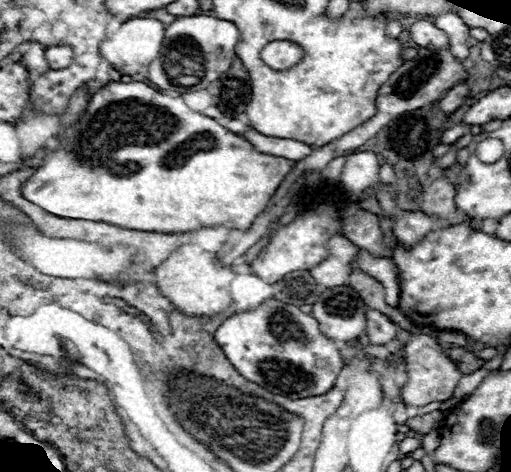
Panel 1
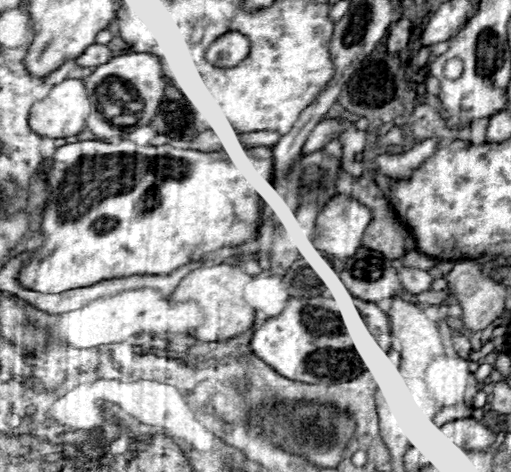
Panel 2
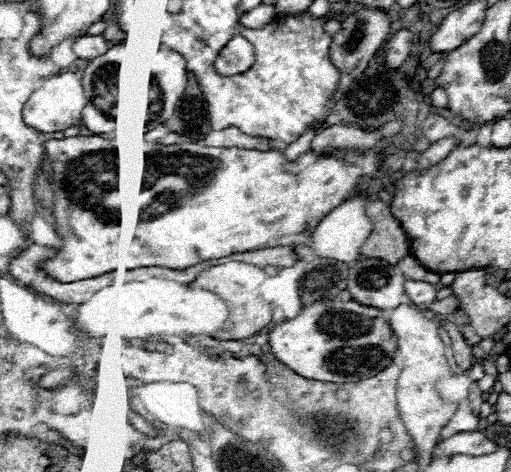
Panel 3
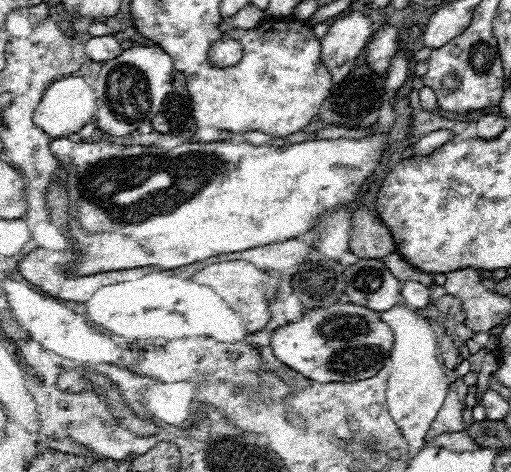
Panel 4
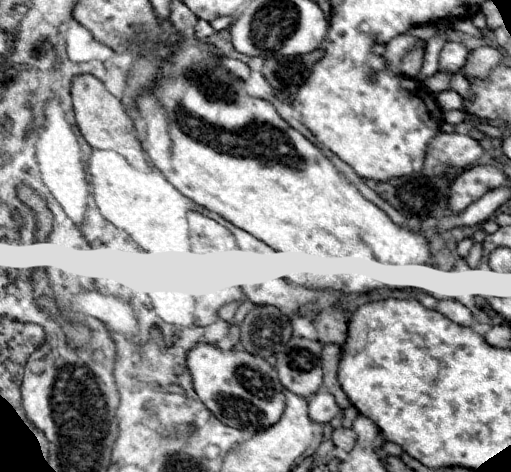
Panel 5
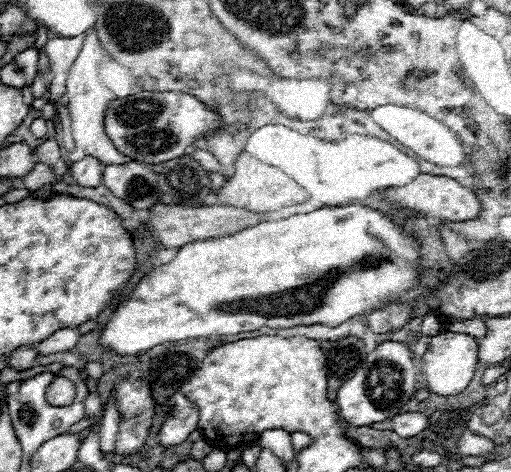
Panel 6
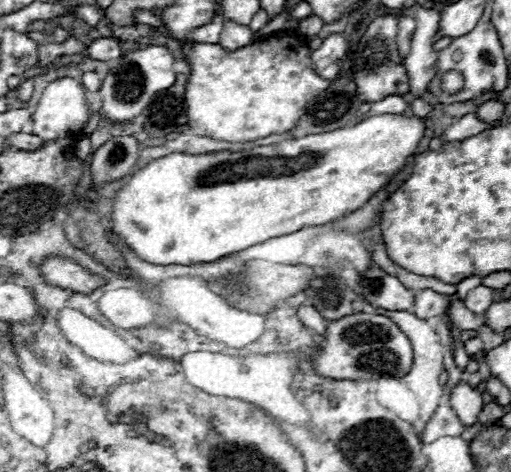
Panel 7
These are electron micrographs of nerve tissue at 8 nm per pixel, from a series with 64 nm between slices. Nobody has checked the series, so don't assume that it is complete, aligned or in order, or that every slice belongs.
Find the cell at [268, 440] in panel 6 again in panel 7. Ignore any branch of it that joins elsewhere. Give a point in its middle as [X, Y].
[234, 36]

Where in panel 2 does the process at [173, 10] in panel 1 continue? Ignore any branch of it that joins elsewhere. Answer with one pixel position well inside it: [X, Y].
[97, 54]

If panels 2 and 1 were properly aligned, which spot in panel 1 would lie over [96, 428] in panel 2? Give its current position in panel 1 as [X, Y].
[46, 357]

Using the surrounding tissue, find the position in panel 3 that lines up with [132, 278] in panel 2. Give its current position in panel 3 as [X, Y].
[145, 272]

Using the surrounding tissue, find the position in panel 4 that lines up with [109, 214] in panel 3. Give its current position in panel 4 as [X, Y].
[115, 215]

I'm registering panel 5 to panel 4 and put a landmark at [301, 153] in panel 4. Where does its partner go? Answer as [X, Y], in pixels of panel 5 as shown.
[347, 200]

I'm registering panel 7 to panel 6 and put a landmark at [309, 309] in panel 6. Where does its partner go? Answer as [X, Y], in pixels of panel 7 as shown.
[203, 163]

